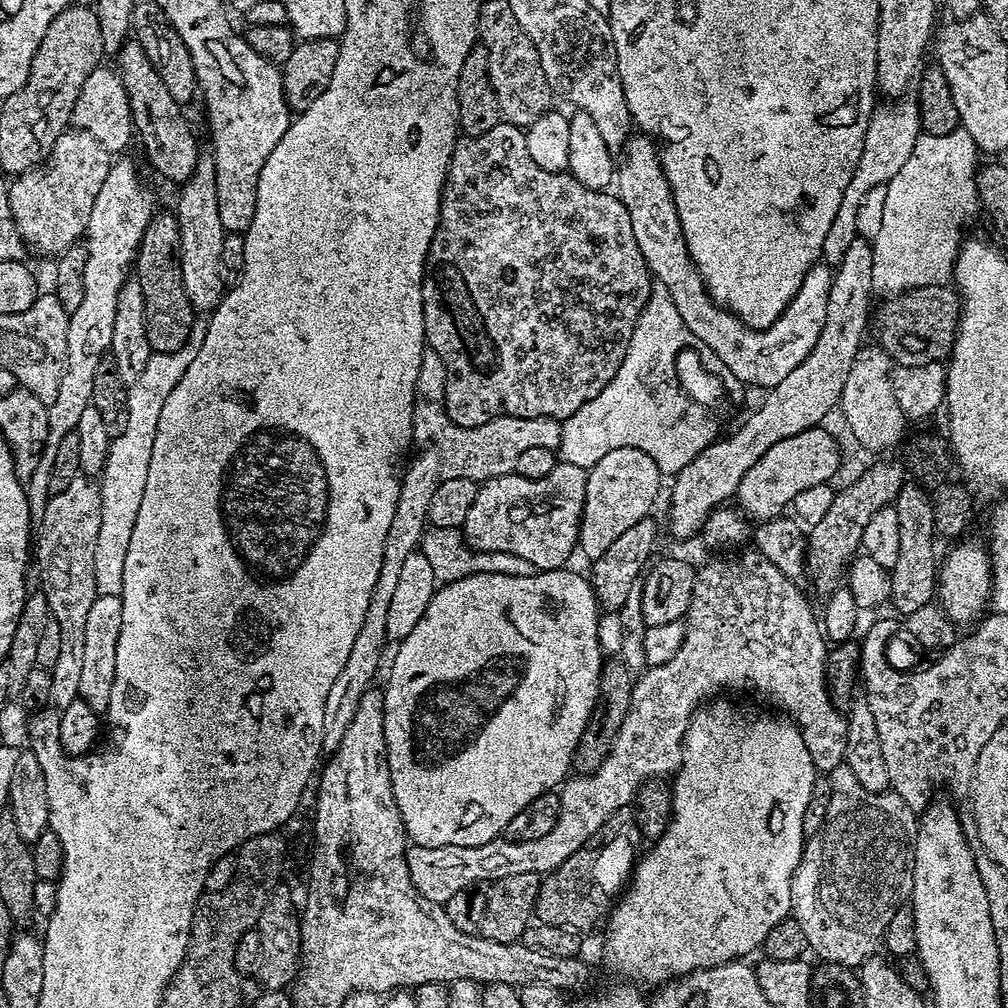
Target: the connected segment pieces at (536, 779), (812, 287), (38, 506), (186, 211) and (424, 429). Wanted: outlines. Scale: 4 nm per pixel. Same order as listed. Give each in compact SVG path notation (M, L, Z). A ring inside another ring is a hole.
M567 567L549 568L547 570L537 571L535 576L518 578L514 574L494 574L493 572L476 572L473 576L461 576L460 579L449 584L437 587L435 594L430 598L430 606L426 606L426 614L418 618L418 626L406 634L406 638L395 645L396 657L392 660L392 669L388 672L388 685L383 685L384 693L384 755L388 765L388 774L392 783L392 800L396 809L400 812L400 823L404 825L404 831L407 839L418 848L433 848L434 846L482 846L486 842L497 839L503 833L504 828L534 798L538 798L543 792L553 791L557 786L563 785L566 777L569 775L574 750L586 730L588 721L592 718L592 711L598 698L600 689L600 670L602 667L602 655L600 656L600 616L602 609L596 602L596 595L592 589L591 583L584 580L576 572L568 572Z
M636 134L622 149L624 161L619 161L614 176L614 188L630 214L634 226L634 242L642 250L648 271L659 283L664 284L690 330L697 345L705 344L718 354L719 367L734 374L741 385L753 384L763 390L772 389L796 366L806 361L814 350L818 336L826 322L827 300L830 298L833 273L823 263L817 262L808 272L796 297L775 322L764 327L749 326L737 318L736 313L721 308L708 292L695 262L690 258L682 234L682 222L674 206L670 182L660 165L661 149L657 141L647 134Z
M116 158L112 161L112 169L110 174L106 174L106 182L102 182L101 188L98 190L98 198L94 198L94 210L90 210L90 222L88 223L88 231L86 233L86 247L88 257L86 258L86 274L82 277L82 302L78 306L78 310L70 313L68 318L68 329L66 330L66 362L64 363L64 373L62 374L62 382L58 385L58 395L54 397L54 402L48 405L48 447L45 448L42 458L38 462L38 470L34 470L34 474L26 481L26 491L28 494L28 514L33 521L39 522L42 514L46 510L46 502L50 495L50 470L54 466L54 454L58 442L62 442L62 438L66 438L66 434L70 434L76 430L78 422L82 419L82 414L91 405L92 395L94 394L94 370L98 370L98 362L102 362L109 355L112 347L112 339L114 338L114 314L118 310L118 290L122 290L124 281L129 279L130 273L134 268L136 251L140 248L140 239L146 230L146 226L152 220L154 215L154 207L152 208L152 200L148 197L148 192L144 189L144 184L140 181L140 176L136 173L136 164L132 160L120 160L124 158Z
M201 155L187 182L179 189L180 196L174 207L179 224L179 266L182 269L182 284L190 299L193 311L210 312L220 303L225 294L222 282L222 242L225 238L222 218L219 217L216 164L211 155Z
M431 350L425 351L416 383L412 439L417 445L430 446L438 454L441 473L447 478L470 478L477 482L510 476L516 471L518 457L534 446L559 449L561 421L550 418L518 418L499 416L482 426L463 428L448 417L444 405L446 370L442 358Z

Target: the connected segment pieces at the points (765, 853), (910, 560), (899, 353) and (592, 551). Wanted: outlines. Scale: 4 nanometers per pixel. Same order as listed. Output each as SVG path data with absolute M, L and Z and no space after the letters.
M724 698L713 699L708 706L712 708L697 710L692 716L684 735L679 767L671 781L672 788L670 784L672 821L666 826L664 833L649 847L652 849L637 859L630 883L620 893L606 917L608 929L604 932L604 952L608 955L609 966L614 971L637 980L640 984L663 986L669 980L689 976L700 968L713 968L719 964L729 964L731 960L748 958L755 948L757 951L763 945L766 934L770 934L770 930L778 926L778 922L789 919L792 911L792 875L804 860L806 843L804 818L808 815L812 787L818 779L816 767L810 758L810 750L806 750L804 733L791 719L775 720L772 716L756 716L753 720L747 720L734 705L720 699Z
M908 482L900 489L899 496L894 501L894 515L898 518L898 562L890 565L892 580L891 606L901 612L901 617L907 618L914 610L922 610L922 606L933 603L938 596L938 556L936 560L936 504L931 500L929 489L920 487L919 483Z
M942 284L922 286L885 299L881 304L884 305L880 309L877 307L874 312L875 343L883 348L897 365L934 364L947 361L948 357L952 355L952 344L956 341L956 330L960 326L960 309L962 307L955 287Z
M637 448L610 450L610 454L598 458L593 468L587 469L586 498L584 514L580 518L579 551L594 561L606 550L610 550L610 542L618 538L634 522L645 519L652 508L652 503L660 496L660 480L662 469L646 454Z

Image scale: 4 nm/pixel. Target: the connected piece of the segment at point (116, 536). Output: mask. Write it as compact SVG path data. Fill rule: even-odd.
M188 350L174 353L153 352L152 357L146 362L146 370L142 370L140 377L128 385L128 413L126 414L126 430L122 430L120 436L113 436L108 442L108 453L106 454L106 466L98 477L100 493L102 494L102 527L98 530L98 546L94 546L94 582L96 583L97 596L119 596L122 590L122 566L126 566L126 549L130 546L130 537L134 534L134 521L138 519L138 509L142 507L142 493L146 490L146 473L150 470L150 450L154 450L154 436L158 430L158 417L162 414L162 402L166 402L166 397L170 395L170 390L178 386L178 378L186 374L186 366L190 366L192 352Z

